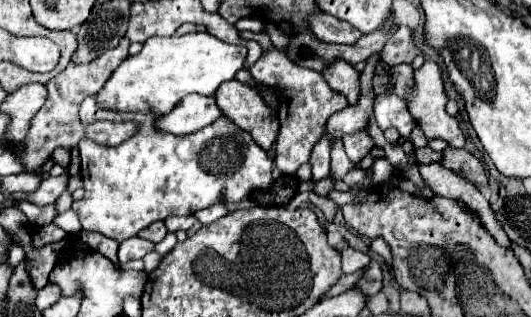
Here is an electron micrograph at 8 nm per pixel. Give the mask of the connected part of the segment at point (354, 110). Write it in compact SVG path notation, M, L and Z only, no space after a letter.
M371 54L367 58L365 70L361 72L361 98L357 106L347 106L341 112L335 112L335 116L331 116L327 120L327 134L333 138L341 138L343 134L355 132L355 130L363 130L367 128L367 118L373 116L373 88L371 88L371 80L375 76L375 66L379 64L381 54Z

